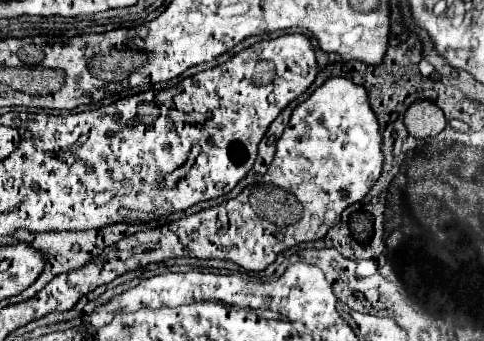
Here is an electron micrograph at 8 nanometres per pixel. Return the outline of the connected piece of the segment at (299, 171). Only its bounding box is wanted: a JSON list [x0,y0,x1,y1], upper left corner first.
[35,80,383,314]

